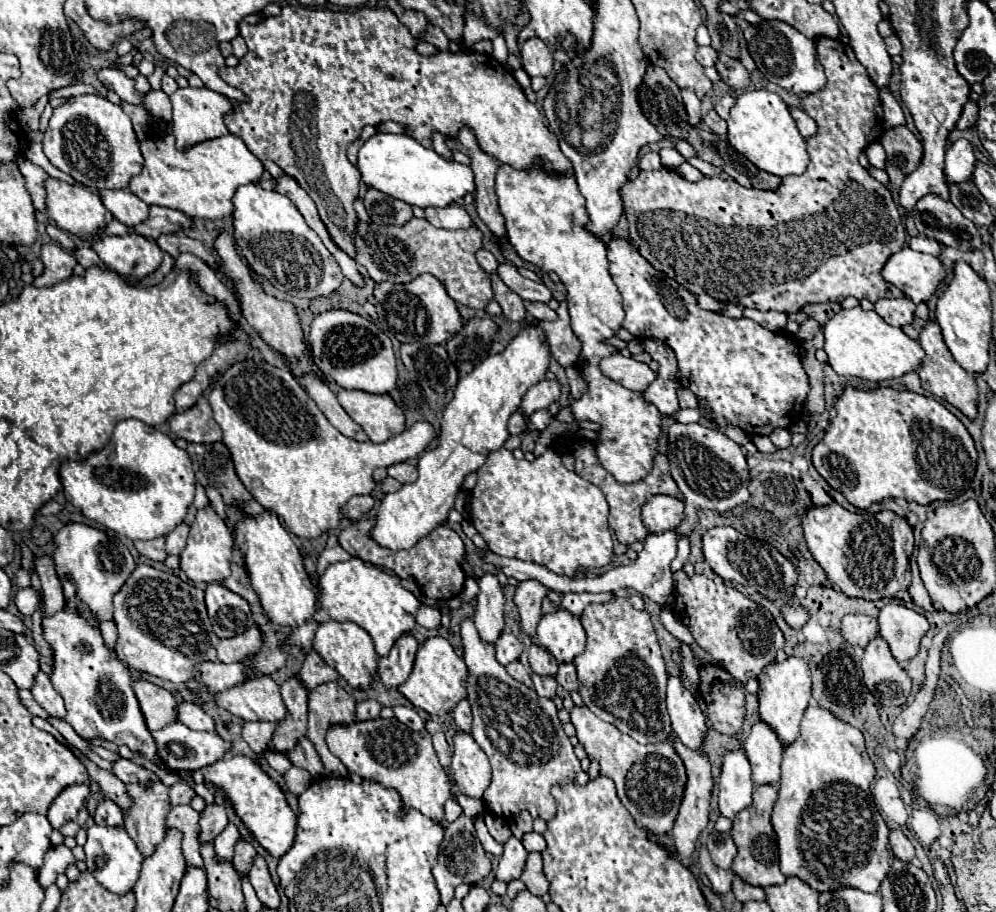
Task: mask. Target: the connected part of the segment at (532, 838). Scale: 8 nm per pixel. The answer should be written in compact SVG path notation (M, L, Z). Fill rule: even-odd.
M529 832L523 836L523 846L527 852L543 852L545 850L545 838L537 832Z

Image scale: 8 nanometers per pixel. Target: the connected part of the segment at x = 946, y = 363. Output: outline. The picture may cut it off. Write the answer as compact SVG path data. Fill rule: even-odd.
M929 322L921 334L919 334L919 344L921 348L925 350L925 360L923 360L923 368L917 372L919 378L921 378L921 386L931 392L933 396L949 402L951 406L955 406L957 410L961 410L969 420L973 420L977 416L977 384L975 384L975 378L973 374L965 372L957 362L955 358L951 356L949 348L945 346L943 342L943 336L941 336L941 328L937 322Z

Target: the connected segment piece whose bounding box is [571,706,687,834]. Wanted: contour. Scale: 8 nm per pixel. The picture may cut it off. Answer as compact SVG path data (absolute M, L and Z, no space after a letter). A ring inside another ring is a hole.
M575 706L571 710L571 724L577 730L577 738L583 744L587 758L599 762L599 774L615 782L617 796L633 816L635 824L639 828L645 828L649 834L669 834L673 830L687 784L685 766L675 748L669 742L639 744L631 736L621 734L613 724L597 718L587 706Z

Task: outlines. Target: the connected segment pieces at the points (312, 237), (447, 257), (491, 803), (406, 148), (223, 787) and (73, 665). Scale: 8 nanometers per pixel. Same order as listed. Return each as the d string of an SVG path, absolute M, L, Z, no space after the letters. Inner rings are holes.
M247 184L237 188L233 204L235 242L255 274L261 274L277 290L297 298L313 300L329 296L339 288L339 284L343 282L341 268L337 268L333 254L307 226L305 218L287 196L275 190L267 192L259 184Z
M415 216L401 226L385 226L357 220L353 246L355 260L367 270L367 276L377 284L409 284L421 274L433 274L445 284L449 296L457 304L481 310L493 300L489 274L475 260L475 252L483 248L483 234L475 224L471 224L467 230L443 230L435 228L425 218Z
M473 620L461 624L461 636L465 646L463 660L469 670L467 698L473 710L471 736L491 762L491 782L483 794L483 802L491 814L505 820L527 810L533 818L547 822L555 816L551 788L573 782L581 770L569 736L557 718L557 708L551 700L537 696L533 688L527 688L505 672L495 660L495 648L481 642Z
M377 132L359 150L357 168L367 186L377 188L411 206L415 204L419 208L449 206L449 204L457 202L459 198L463 198L465 194L475 192L473 172L467 164L447 160L447 158L439 156L433 148L423 148L409 134Z
M237 754L233 758L223 758L209 768L201 768L197 772L175 772L183 778L191 778L195 784L211 784L215 790L221 790L225 800L233 806L235 814L241 818L245 828L253 834L253 838L273 856L281 858L295 842L295 828L297 828L297 816L287 804L287 798L279 784L261 768L259 760L263 760L263 754L257 756L245 756Z
M59 610L55 616L43 620L43 634L53 648L55 664L51 684L65 700L65 722L69 722L71 728L85 740L101 738L115 742L117 746L125 744L149 762L165 768L165 764L157 760L157 744L153 744L153 736L135 698L129 670L105 646L101 630L91 626L91 620L81 614Z

